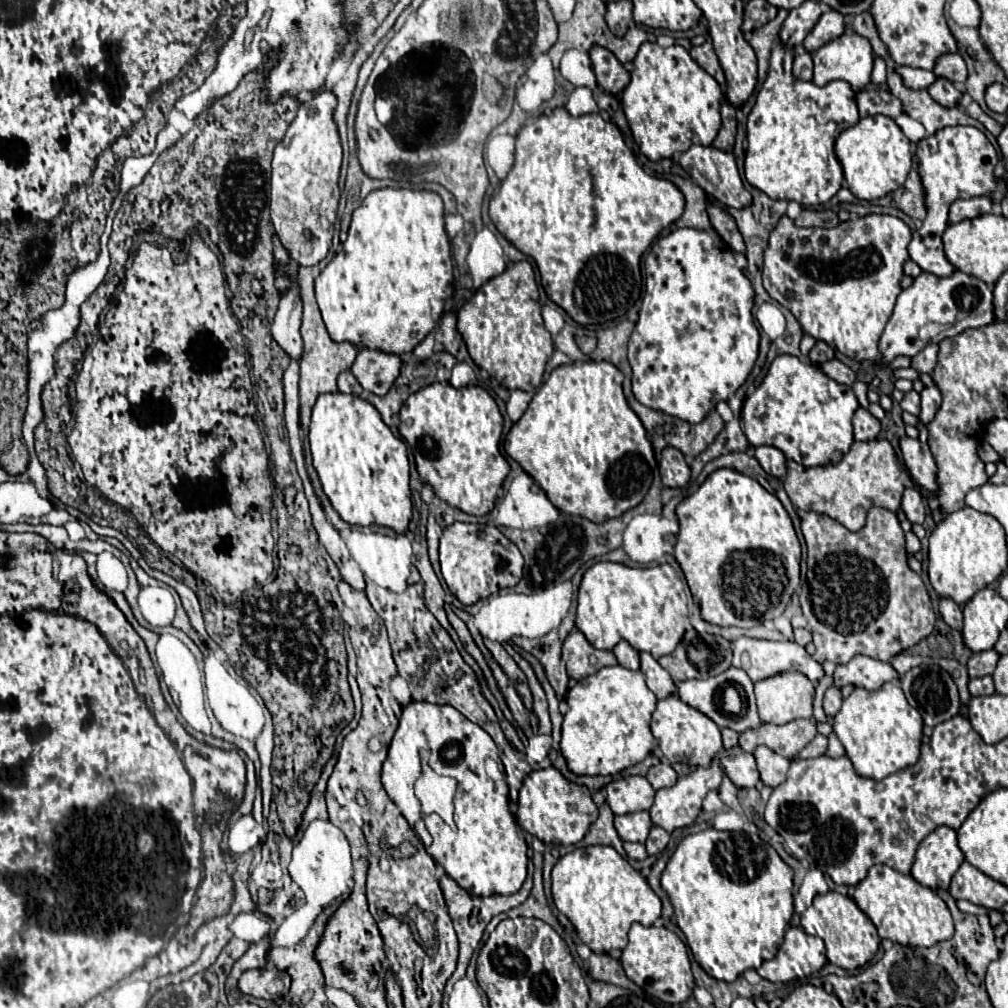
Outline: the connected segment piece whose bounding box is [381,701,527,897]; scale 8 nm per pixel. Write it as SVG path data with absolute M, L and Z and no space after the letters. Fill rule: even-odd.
M411 701L407 707L403 707L403 715L399 719L399 729L391 741L387 761L383 763L383 773L381 781L387 791L387 795L395 801L399 807L401 815L409 821L409 825L415 825L419 819L425 821L429 833L433 835L433 845L427 849L429 855L445 869L445 873L457 881L459 887L469 891L471 895L479 897L489 897L489 895L513 895L521 889L525 877L527 877L527 843L519 835L519 827L509 811L509 789L505 783L505 777L493 781L487 771L485 771L485 757L491 757L499 763L501 773L503 765L499 761L499 749L479 725L471 723L467 717L463 717L457 709L451 705L433 705L433 703L417 703ZM425 749L427 753L427 765L439 773L439 775L451 775L459 781L459 787L455 793L455 825L457 825L457 835L453 835L453 829L439 817L439 815L425 815L421 811L421 805L413 793L415 781L421 777L421 751Z

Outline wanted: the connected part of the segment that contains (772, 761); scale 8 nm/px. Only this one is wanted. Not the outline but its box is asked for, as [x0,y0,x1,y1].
[753,747,791,789]

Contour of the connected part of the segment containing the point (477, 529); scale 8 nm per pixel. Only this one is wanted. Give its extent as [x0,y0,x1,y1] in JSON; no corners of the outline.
[441,523,523,605]

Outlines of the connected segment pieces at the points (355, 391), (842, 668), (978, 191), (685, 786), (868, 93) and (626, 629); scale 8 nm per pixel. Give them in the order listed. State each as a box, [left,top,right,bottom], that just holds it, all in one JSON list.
[[337,371,363,395],[833,655,897,691],[907,127,1005,275],[649,757,725,831],[855,89,903,119],[575,561,687,659]]

